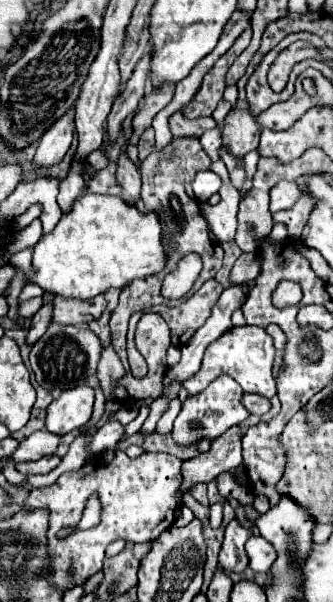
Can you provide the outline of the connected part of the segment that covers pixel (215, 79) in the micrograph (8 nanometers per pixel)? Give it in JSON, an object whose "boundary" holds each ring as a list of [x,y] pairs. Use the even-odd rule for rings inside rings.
{"boundary":[[[246,29],[238,39],[236,43],[230,47],[230,51],[226,51],[218,63],[212,67],[212,71],[206,73],[202,85],[200,85],[200,91],[194,95],[194,99],[188,103],[188,107],[184,109],[184,115],[190,117],[190,119],[196,119],[196,117],[202,117],[202,115],[212,115],[214,109],[218,107],[218,103],[222,101],[222,93],[226,89],[226,83],[224,83],[224,75],[226,71],[230,69],[230,65],[236,61],[236,57],[244,51],[244,47],[250,43],[252,39],[252,29]]]}

